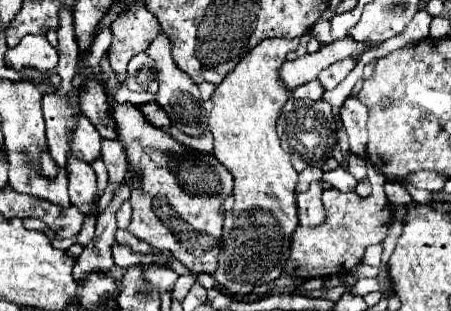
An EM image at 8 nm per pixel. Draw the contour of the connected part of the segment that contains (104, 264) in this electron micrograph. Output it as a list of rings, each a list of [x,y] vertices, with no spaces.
[[[128,171],[124,177],[124,187],[120,187],[120,191],[114,193],[114,199],[104,209],[104,213],[98,217],[96,237],[92,239],[92,243],[82,251],[82,255],[76,261],[76,267],[74,267],[76,279],[86,277],[90,271],[110,271],[112,269],[112,265],[114,265],[112,245],[114,245],[114,235],[116,235],[116,209],[118,209],[118,205],[122,205],[124,201],[130,199],[132,177],[134,177],[132,171]]]

